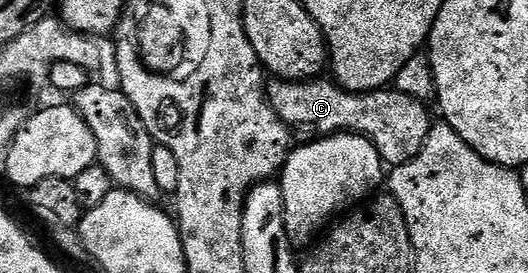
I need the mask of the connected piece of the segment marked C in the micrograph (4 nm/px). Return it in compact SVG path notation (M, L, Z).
M335 80L267 82L268 102L274 107L281 123L297 142L321 141L336 133L357 133L365 137L378 151L385 166L395 167L412 161L422 151L432 131L434 118L428 114L429 106L391 88L375 89L372 93L349 93Z

